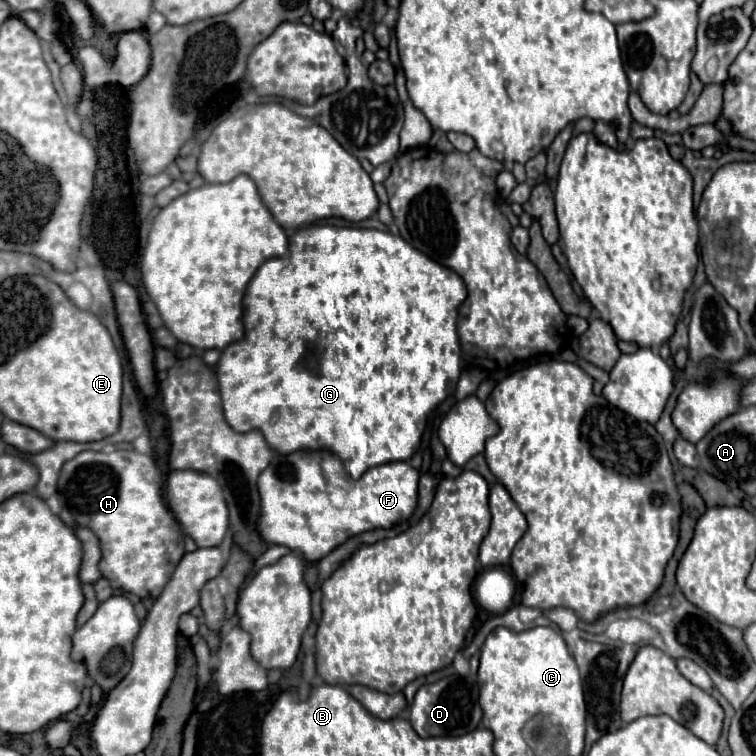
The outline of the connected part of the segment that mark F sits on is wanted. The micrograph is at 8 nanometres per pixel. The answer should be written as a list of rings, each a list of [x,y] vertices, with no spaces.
[[[298,450],[298,452],[292,452],[292,454],[278,454],[278,456],[272,458],[268,468],[258,478],[258,492],[260,492],[260,522],[256,522],[256,526],[260,526],[260,538],[264,538],[264,542],[268,542],[268,544],[282,544],[282,546],[288,546],[290,550],[296,550],[308,562],[318,562],[332,548],[346,542],[350,536],[356,536],[356,534],[362,534],[362,532],[368,532],[368,530],[374,530],[374,528],[390,528],[390,526],[394,526],[402,520],[408,520],[414,514],[416,500],[418,500],[418,472],[408,462],[388,462],[388,464],[382,464],[380,468],[370,468],[362,476],[362,480],[352,480],[346,474],[340,458],[336,458],[336,454],[332,454],[328,450]]]

